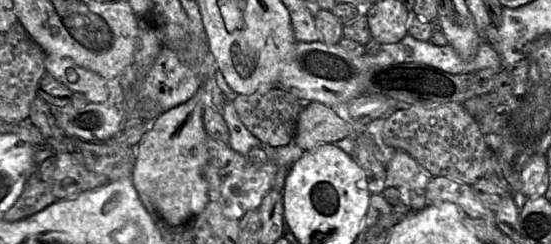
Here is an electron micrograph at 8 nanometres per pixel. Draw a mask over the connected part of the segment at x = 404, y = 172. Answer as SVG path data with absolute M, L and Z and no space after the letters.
M397 150L387 164L386 187L397 189L425 189L430 176L407 152Z

